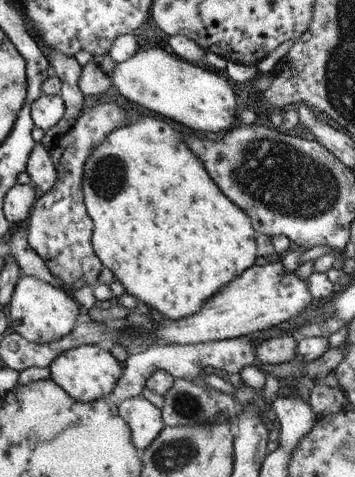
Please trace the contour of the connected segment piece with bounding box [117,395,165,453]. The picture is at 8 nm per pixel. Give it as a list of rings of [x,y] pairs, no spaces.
[[[142,395],[118,402],[119,416],[131,431],[131,440],[136,450],[142,453],[164,430],[161,410]]]

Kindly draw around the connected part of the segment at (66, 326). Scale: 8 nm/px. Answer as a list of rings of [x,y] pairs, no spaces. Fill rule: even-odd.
[[[19,275],[14,288],[10,308],[10,326],[25,340],[32,343],[45,344],[68,335],[74,328],[82,307],[72,297],[68,289],[56,287],[38,278]]]

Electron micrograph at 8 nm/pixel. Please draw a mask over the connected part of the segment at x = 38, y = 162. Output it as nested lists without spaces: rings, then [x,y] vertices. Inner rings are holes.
[[[37,142],[27,163],[26,171],[31,177],[31,186],[38,192],[44,194],[51,192],[56,185],[58,176],[50,161],[48,150],[41,142]]]

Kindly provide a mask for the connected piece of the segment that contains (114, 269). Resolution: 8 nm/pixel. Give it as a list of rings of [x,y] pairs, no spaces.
[[[140,116],[137,120],[131,119],[127,125],[112,130],[101,144],[92,150],[85,161],[81,184],[83,202],[93,223],[91,244],[100,263],[114,274],[115,280],[122,283],[126,293],[134,296],[138,301],[144,302],[150,308],[162,312],[166,316],[166,320],[176,321],[196,313],[209,297],[251,268],[258,257],[258,234],[252,227],[251,219],[234,202],[231,202],[214,183],[213,178],[208,175],[203,161],[189,148],[183,137],[183,132],[180,133],[176,128],[171,128],[161,118]]]

